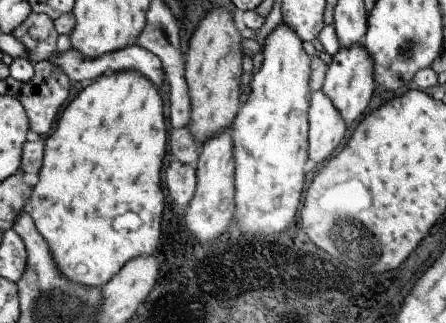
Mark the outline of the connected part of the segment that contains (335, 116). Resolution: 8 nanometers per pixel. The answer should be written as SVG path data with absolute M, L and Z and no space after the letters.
M311 92L309 104L308 165L313 166L327 160L339 148L347 126L324 92Z

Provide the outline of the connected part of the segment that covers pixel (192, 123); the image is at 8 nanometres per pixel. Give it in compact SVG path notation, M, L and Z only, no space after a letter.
M213 7L198 23L184 54L184 79L190 96L190 119L185 126L196 143L203 144L213 133L231 126L240 106L237 99L241 78L241 39L233 17L223 7Z

